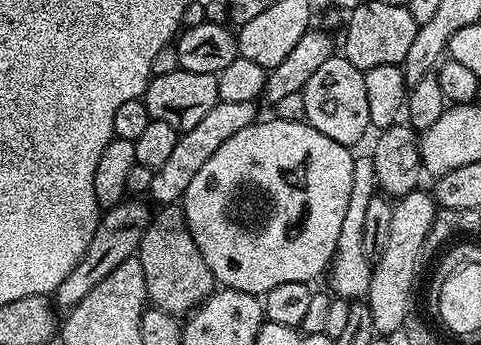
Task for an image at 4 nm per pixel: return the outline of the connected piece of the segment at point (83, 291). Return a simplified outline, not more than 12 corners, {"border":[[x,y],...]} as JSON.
{"border":[[131,198],[107,209],[55,307],[78,306],[140,251],[150,211]]}

